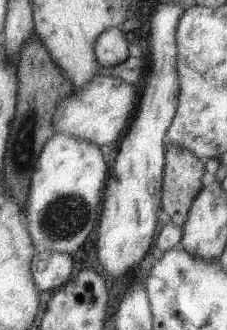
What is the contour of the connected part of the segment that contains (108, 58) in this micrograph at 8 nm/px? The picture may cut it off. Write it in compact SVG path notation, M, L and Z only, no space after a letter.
M111 28L97 36L93 46L95 61L105 69L121 64L129 57L129 46L122 30Z

